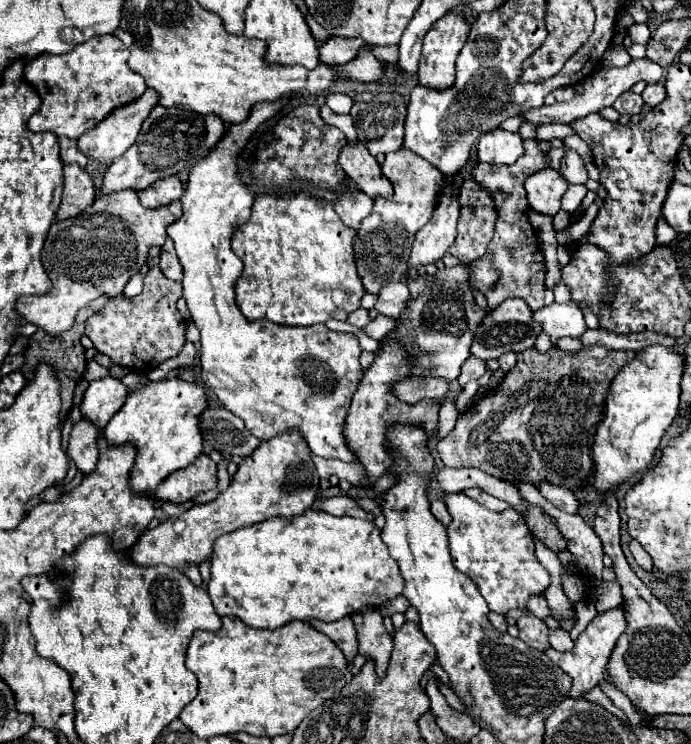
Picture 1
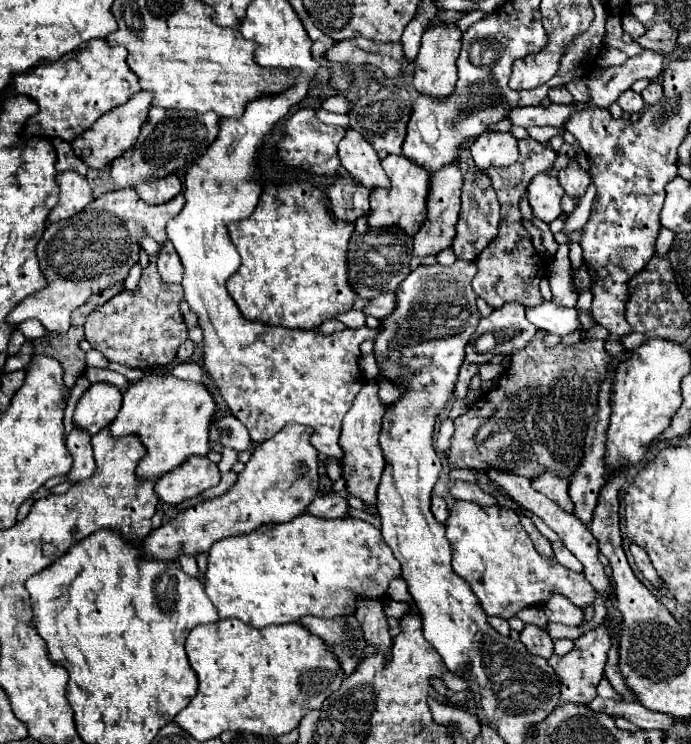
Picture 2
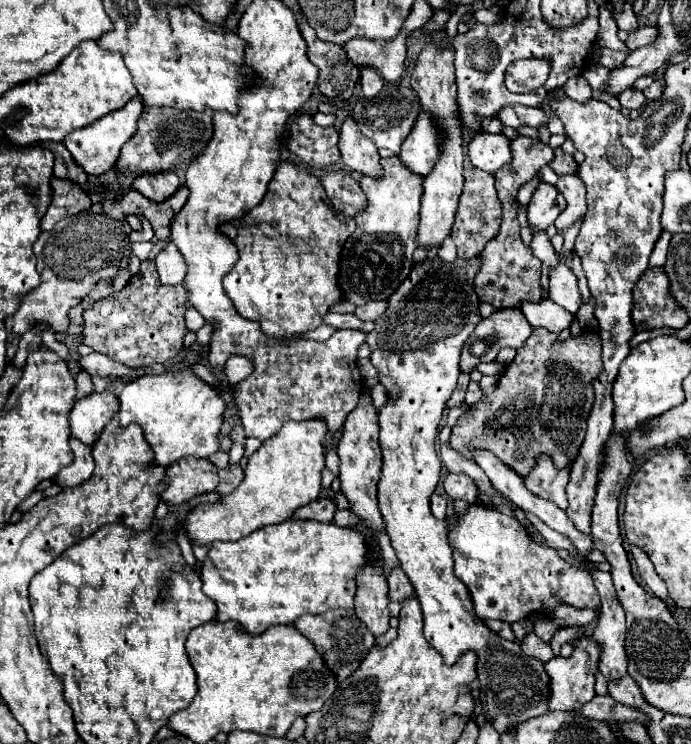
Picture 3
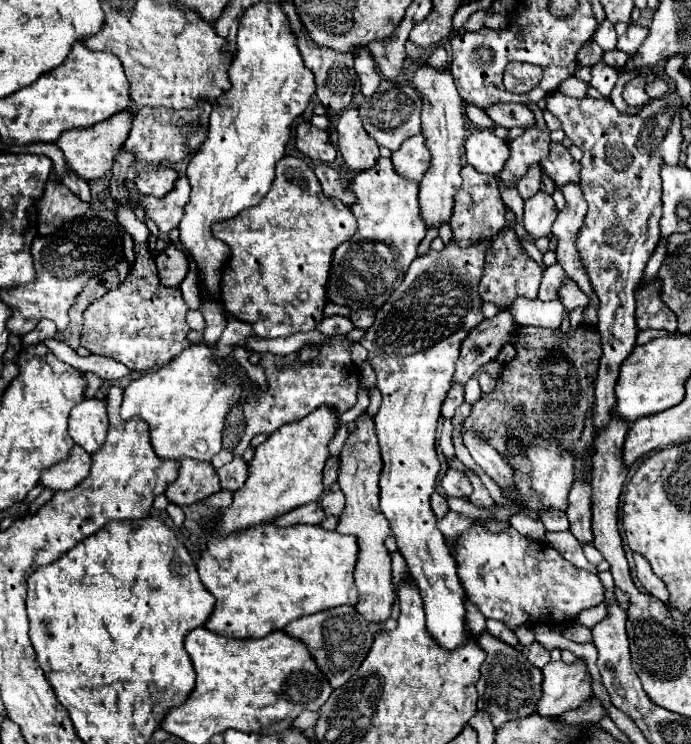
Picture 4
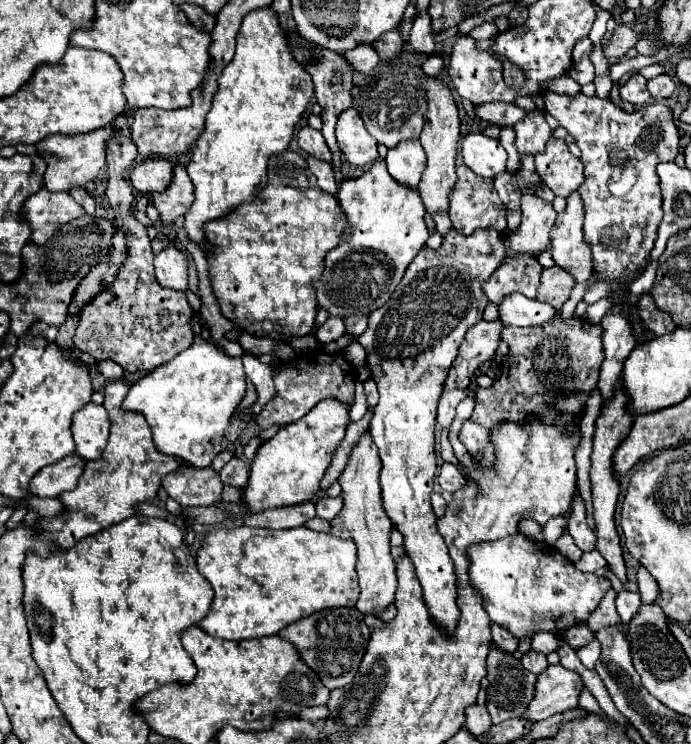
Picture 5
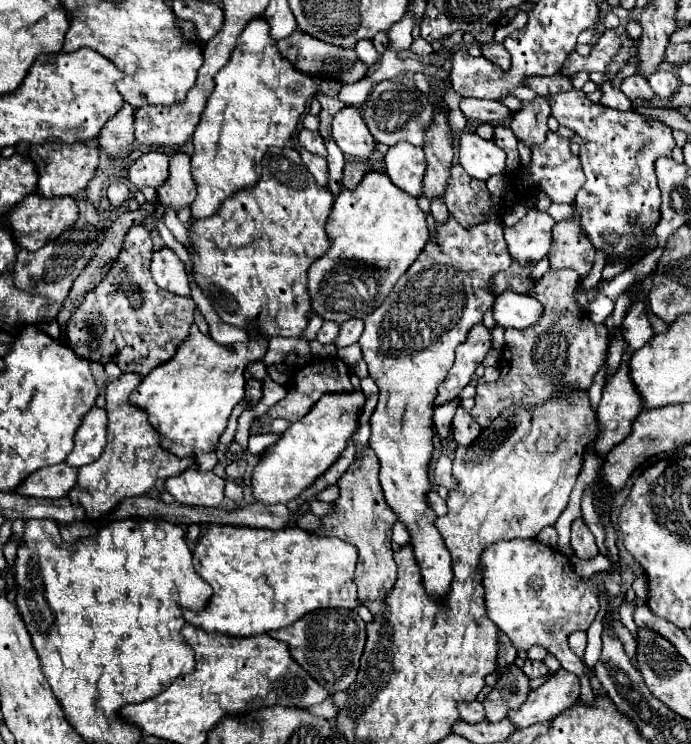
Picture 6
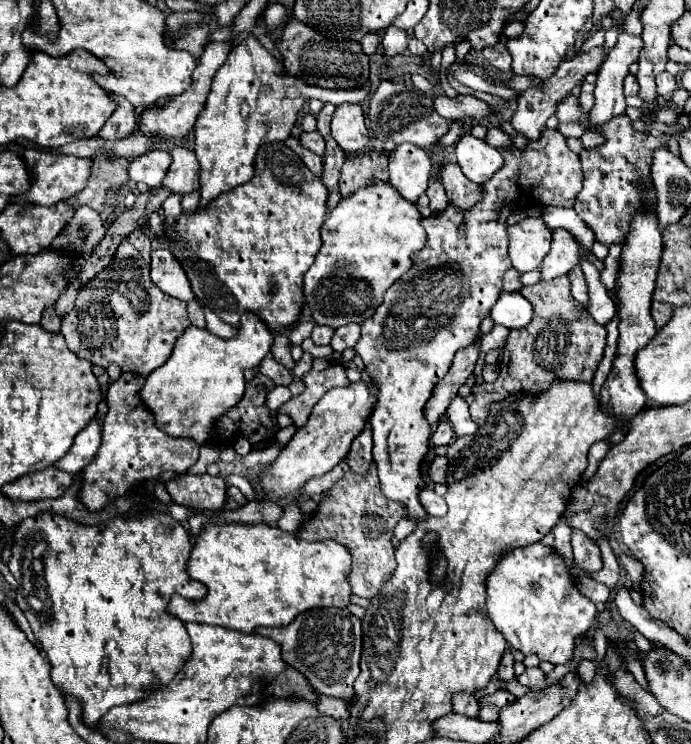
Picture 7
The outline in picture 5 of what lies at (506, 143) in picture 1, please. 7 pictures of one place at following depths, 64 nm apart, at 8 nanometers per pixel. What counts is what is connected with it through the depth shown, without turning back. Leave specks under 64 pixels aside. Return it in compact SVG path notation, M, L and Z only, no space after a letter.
M470 132L462 140L464 164L484 178L494 178L506 170L508 154L496 138L488 138L482 132Z

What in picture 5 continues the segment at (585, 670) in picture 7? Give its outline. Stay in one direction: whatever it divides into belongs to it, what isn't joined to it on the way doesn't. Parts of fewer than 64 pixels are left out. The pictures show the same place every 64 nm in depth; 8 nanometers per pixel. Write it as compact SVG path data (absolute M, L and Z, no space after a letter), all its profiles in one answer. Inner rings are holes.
M577 624L564 633L564 638L574 650L577 650L593 640L594 634L585 624ZM584 686L584 688L582 688L582 692L580 694L578 707L580 707L588 712L594 712L599 715L601 714L601 717L603 719L606 718L606 714L600 709L598 702L592 696L592 694L590 694L590 692L588 691L588 689L585 686Z

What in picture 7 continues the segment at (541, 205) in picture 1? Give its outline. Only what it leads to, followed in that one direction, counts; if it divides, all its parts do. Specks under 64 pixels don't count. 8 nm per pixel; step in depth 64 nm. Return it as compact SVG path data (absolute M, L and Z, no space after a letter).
M524 218L514 226L508 226L508 254L512 266L524 274L540 268L544 256L550 250L550 228L542 218Z

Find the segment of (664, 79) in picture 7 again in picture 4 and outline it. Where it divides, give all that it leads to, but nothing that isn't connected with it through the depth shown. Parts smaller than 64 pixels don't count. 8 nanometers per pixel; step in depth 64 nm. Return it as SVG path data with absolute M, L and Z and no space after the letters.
M656 78L654 82L650 82L650 84L646 84L646 94L650 96L650 98L660 98L660 96L664 96L666 92L668 92L668 82L664 82L662 78Z

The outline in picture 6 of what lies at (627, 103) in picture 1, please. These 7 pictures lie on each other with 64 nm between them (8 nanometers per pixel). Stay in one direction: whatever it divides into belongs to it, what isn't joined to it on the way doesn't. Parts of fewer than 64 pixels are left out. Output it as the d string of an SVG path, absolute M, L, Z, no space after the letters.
M634 74L634 76L628 76L624 82L622 82L622 86L620 86L620 90L632 100L632 102L646 102L646 100L650 100L650 98L654 98L654 92L650 90L650 86L648 86L648 82L644 82L642 80L642 76L640 74Z

